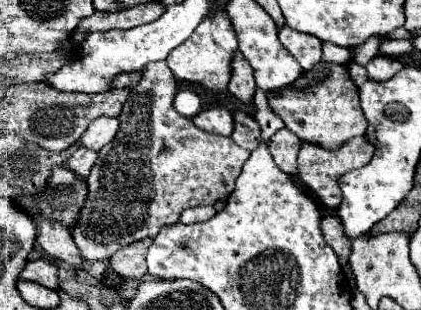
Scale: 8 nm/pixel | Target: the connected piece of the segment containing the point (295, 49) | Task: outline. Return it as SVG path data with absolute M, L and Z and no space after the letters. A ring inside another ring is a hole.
M284 26L280 30L280 42L290 50L304 70L314 68L322 60L322 40L312 34L302 34L290 26Z

